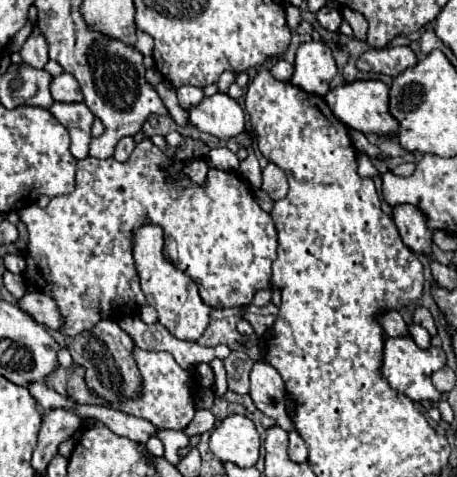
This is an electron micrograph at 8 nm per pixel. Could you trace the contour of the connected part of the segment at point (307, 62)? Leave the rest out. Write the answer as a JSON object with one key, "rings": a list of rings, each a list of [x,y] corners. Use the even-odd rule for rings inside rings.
{"rings":[[[306,41],[296,51],[296,63],[294,63],[294,77],[292,83],[296,87],[302,87],[304,91],[312,95],[326,95],[330,89],[330,81],[336,77],[336,63],[332,49],[324,41]]]}

